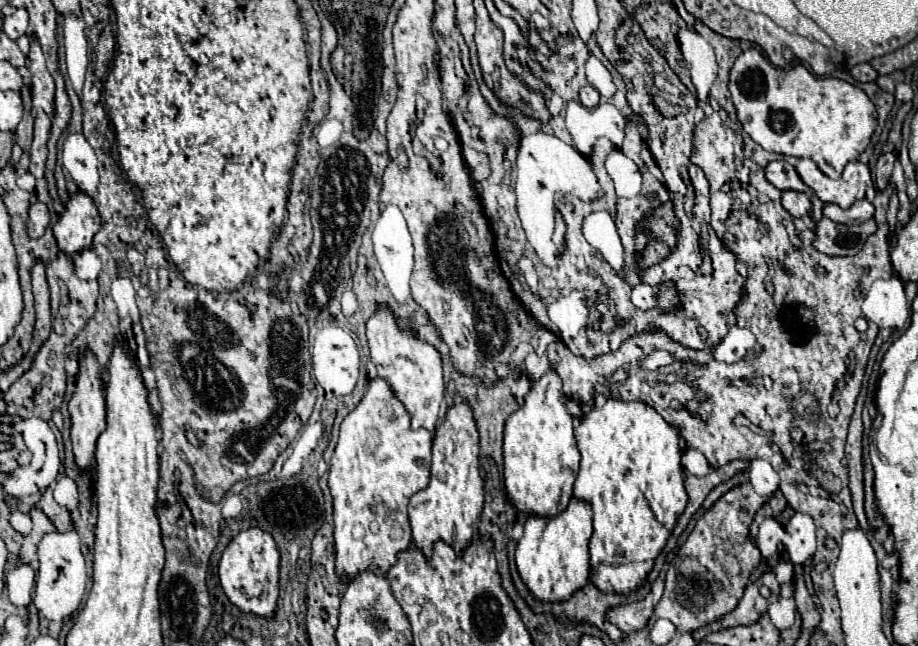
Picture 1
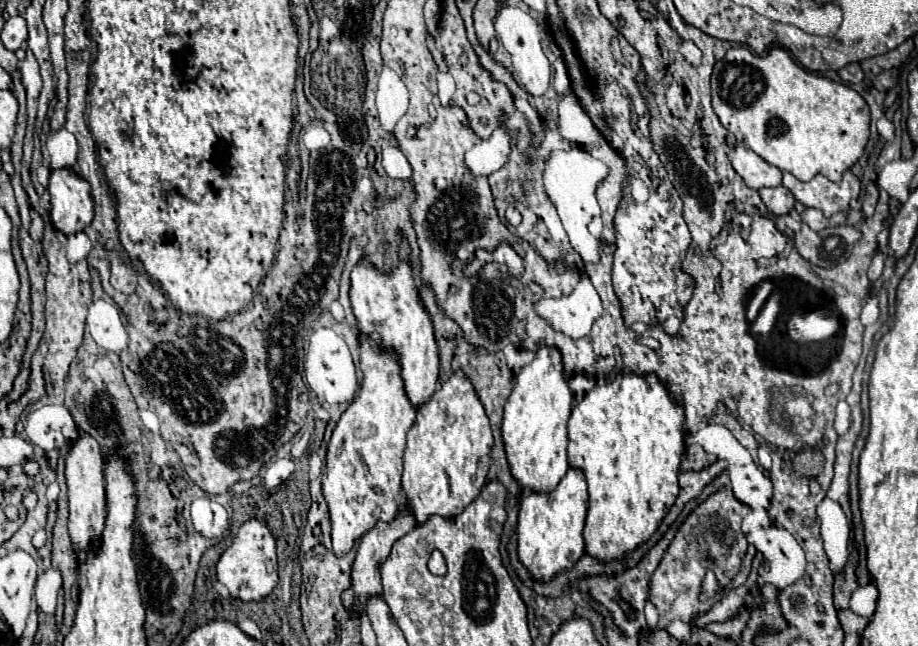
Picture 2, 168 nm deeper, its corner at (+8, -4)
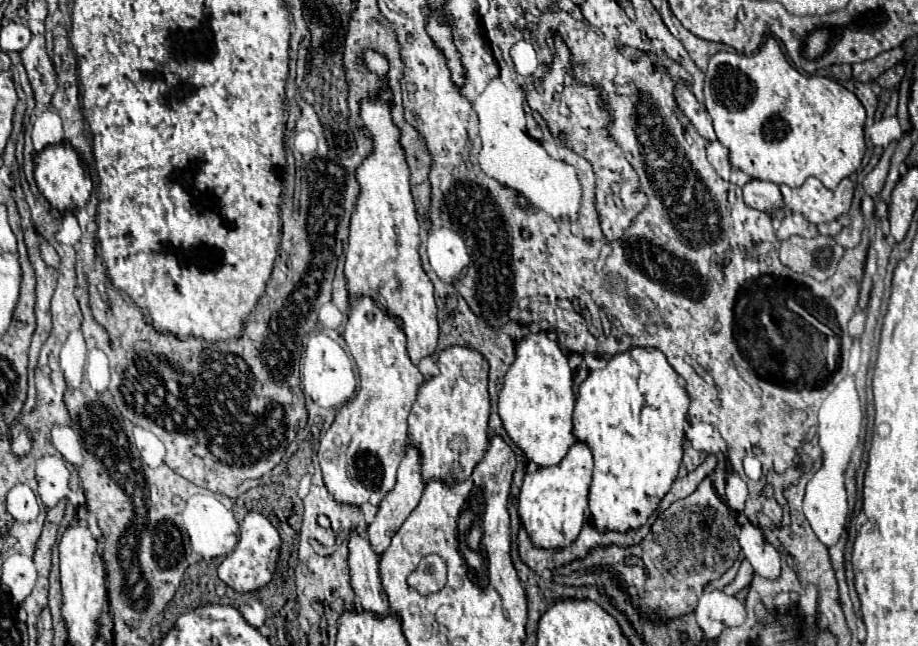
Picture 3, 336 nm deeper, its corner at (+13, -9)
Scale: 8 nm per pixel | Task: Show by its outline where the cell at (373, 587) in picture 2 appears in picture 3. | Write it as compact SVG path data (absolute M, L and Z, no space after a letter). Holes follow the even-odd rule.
M407 447L407 455L405 459L401 461L399 465L399 471L397 471L397 483L395 483L395 489L385 495L385 499L381 501L379 505L379 511L375 515L375 521L367 527L367 539L373 547L373 551L377 555L383 555L383 551L389 547L393 535L397 533L397 529L403 525L403 521L411 515L411 511L417 507L421 495L423 495L423 479L421 479L421 471L419 471L419 455L417 455L417 449L415 447Z

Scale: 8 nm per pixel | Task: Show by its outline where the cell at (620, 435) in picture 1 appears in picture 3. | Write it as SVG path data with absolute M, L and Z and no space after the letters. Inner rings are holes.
M631 347L615 355L599 371L591 371L579 387L579 399L573 411L573 435L585 443L593 453L593 481L589 485L589 511L593 527L599 533L639 529L647 523L649 515L659 507L661 499L669 493L683 457L683 429L689 397L679 381L675 369L667 363L665 355L657 349Z

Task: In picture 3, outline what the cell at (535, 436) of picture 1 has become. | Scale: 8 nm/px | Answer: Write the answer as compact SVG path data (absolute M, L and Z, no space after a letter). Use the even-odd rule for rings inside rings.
M543 330L519 341L515 361L505 375L505 385L499 395L499 415L509 439L537 469L559 465L575 443L571 433L573 407L573 373L557 341L551 341Z

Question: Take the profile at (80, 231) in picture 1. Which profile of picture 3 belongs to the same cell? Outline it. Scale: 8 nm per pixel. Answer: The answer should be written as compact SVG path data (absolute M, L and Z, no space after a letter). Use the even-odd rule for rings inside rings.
M69 143L47 147L35 155L35 181L51 209L59 213L69 213L85 207L91 195L91 179L85 175L81 157L73 151L73 147L69 147Z

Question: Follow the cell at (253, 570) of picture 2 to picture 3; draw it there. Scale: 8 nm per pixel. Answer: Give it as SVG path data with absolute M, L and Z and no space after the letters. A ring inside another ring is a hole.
M247 513L247 517L241 523L241 535L237 547L219 565L219 579L237 593L251 593L265 587L271 581L273 571L277 567L279 545L281 545L279 533L269 523L269 519L259 513Z

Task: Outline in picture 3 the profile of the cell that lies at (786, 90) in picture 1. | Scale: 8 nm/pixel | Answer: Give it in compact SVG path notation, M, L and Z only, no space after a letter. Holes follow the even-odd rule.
M767 37L751 57L735 51L711 57L705 77L705 109L713 119L719 141L729 149L729 161L755 179L801 187L807 177L817 177L825 187L835 189L841 179L857 171L865 155L865 109L861 101L833 79L801 75L789 65L773 37Z

